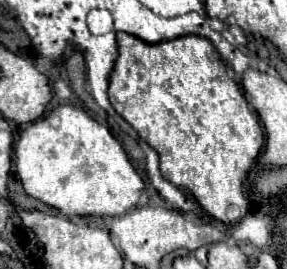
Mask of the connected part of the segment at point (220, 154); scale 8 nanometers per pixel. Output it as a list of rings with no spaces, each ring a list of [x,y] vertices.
[[[126,32],[116,34],[118,58],[112,70],[112,106],[130,122],[142,140],[146,140],[160,156],[160,172],[176,186],[188,190],[198,204],[216,220],[238,224],[248,212],[248,200],[242,192],[242,180],[248,168],[260,154],[264,134],[258,116],[248,108],[240,86],[228,76],[226,66],[212,46],[202,36],[182,36],[176,40],[148,44]]]

